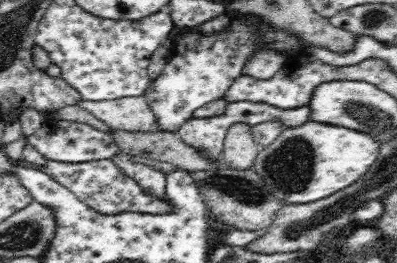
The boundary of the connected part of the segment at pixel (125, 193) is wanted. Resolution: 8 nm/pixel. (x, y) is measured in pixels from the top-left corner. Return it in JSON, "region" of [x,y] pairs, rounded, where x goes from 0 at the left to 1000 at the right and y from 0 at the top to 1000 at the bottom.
{"region":[[[55,601],[40,631],[65,631],[131,669],[151,703],[169,711],[207,772],[254,814],[292,817],[312,802],[350,802],[363,814],[418,817],[438,791],[418,757],[408,760],[388,738],[373,738],[343,684],[312,662],[277,605],[212,620],[161,620],[118,608],[116,627],[96,631],[71,620]]]}

